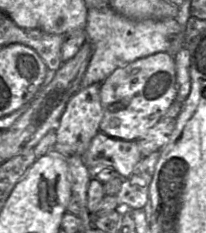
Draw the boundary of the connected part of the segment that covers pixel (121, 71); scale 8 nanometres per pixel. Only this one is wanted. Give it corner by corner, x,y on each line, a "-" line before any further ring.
158,52
116,69
100,85
104,112
100,132
116,139
137,141
160,121
174,102
175,81
174,58
168,52

